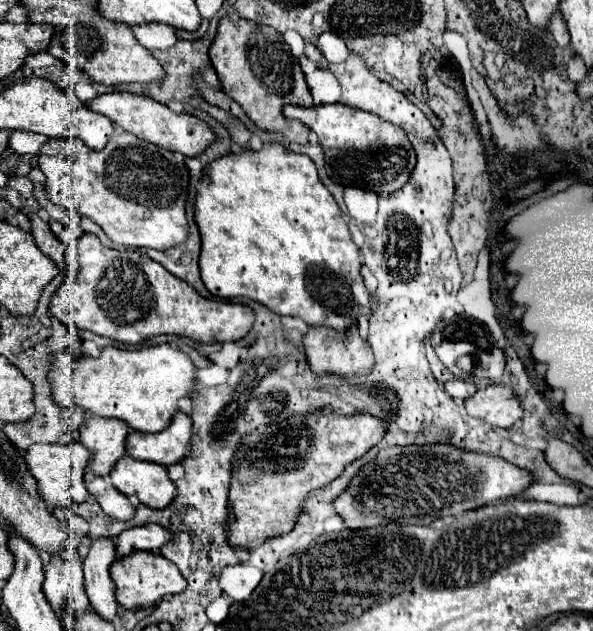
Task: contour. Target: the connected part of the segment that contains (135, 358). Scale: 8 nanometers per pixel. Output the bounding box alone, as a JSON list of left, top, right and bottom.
[48,343,196,433]

